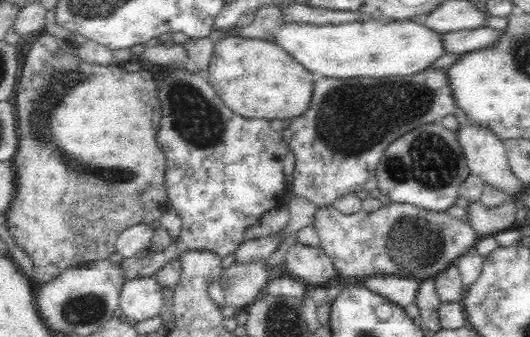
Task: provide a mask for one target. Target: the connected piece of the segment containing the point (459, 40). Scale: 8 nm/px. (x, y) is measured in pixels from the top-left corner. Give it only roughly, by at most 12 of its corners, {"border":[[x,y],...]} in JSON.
{"border":[[494,27],[444,34],[447,54],[468,54],[492,47],[505,29]]}

